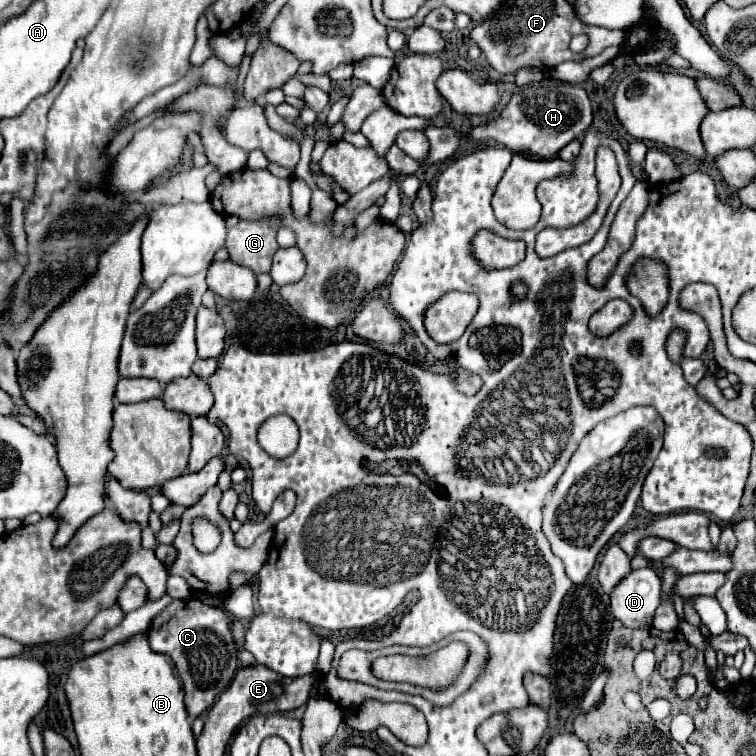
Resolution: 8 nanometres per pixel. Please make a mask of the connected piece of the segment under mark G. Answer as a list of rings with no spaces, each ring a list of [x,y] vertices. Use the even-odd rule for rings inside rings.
[[[239,221],[239,225],[227,233],[227,251],[231,261],[249,267],[255,275],[269,273],[273,255],[279,249],[275,235],[277,229],[267,223]]]

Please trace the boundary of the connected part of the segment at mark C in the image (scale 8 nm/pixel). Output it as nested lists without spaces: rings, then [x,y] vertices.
[[[197,599],[171,601],[157,617],[153,617],[147,639],[153,651],[165,653],[173,659],[185,685],[185,705],[189,719],[197,719],[203,711],[207,711],[227,689],[239,669],[237,645],[231,633],[229,615],[219,607],[205,605]]]

